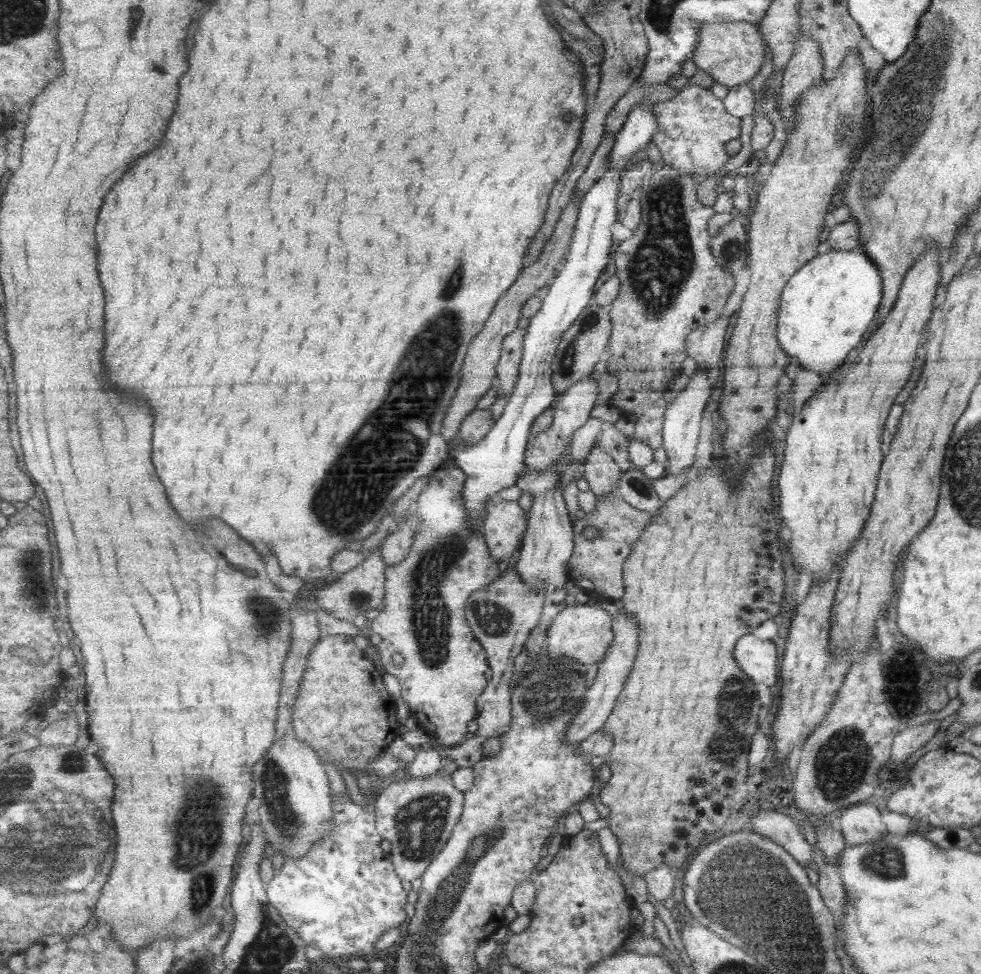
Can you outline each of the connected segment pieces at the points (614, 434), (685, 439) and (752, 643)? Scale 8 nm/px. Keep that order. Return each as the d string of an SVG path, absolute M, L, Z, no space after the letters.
M606 421L602 426L603 432L600 435L599 444L614 460L618 462L622 470L630 471L636 468L631 459L630 447L632 440L616 428L616 423Z
M699 370L690 379L686 390L672 400L669 409L666 410L666 448L670 454L670 467L667 468L667 474L672 476L680 476L686 470L692 467L696 462L696 452L698 452L698 444L700 444L700 430L702 430L702 413L707 407L707 403L716 397L714 384L716 378L711 374L707 374L705 370Z
M745 634L737 642L736 659L741 669L754 682L774 686L778 682L778 656L772 640L762 640Z

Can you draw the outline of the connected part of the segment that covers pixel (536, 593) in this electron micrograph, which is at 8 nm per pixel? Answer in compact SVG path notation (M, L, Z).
M514 567L512 571L504 571L501 577L493 582L490 586L478 590L469 598L467 605L469 623L473 626L474 632L478 635L480 642L486 647L489 654L489 661L493 669L493 677L487 686L487 691L478 699L478 722L480 728L474 736L470 736L466 742L460 746L447 748L445 755L447 760L456 762L462 768L474 769L476 765L480 765L486 759L486 750L484 744L488 738L497 738L510 732L514 718L514 705L513 705L513 687L518 679L516 674L517 658L522 654L527 642L532 636L532 632L537 626L540 626L542 617L546 608L546 599L550 592L546 588L531 588L529 584L521 577Z

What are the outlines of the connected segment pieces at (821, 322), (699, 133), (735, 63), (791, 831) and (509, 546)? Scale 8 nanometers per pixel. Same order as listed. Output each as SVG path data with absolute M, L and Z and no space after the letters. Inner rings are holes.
M835 248L821 251L782 290L777 312L778 343L802 368L828 378L847 362L848 353L874 326L882 296L882 276L865 252Z
M690 82L679 90L676 98L656 103L655 113L660 130L654 141L661 150L663 163L693 174L709 172L710 175L723 170L730 157L725 151L726 142L741 135L741 119L728 114L711 89Z
M744 21L705 22L699 30L699 37L701 40L694 61L699 69L728 89L748 83L765 63L765 43L756 24Z
M756 812L750 819L754 825L755 832L765 834L770 840L778 843L786 849L788 854L794 857L798 865L808 871L809 863L813 860L811 845L800 834L801 826L796 826L786 814L780 812Z
M499 500L490 506L484 533L498 560L517 561L529 529L530 513L522 506Z

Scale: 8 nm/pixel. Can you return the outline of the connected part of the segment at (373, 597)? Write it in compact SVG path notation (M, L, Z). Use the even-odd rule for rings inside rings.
M376 549L368 555L366 562L346 573L341 577L335 578L315 592L317 602L321 608L333 612L334 616L342 620L353 620L360 614L368 614L371 610L376 610L380 606L386 605L387 593L387 570L389 565L383 557L382 550Z

